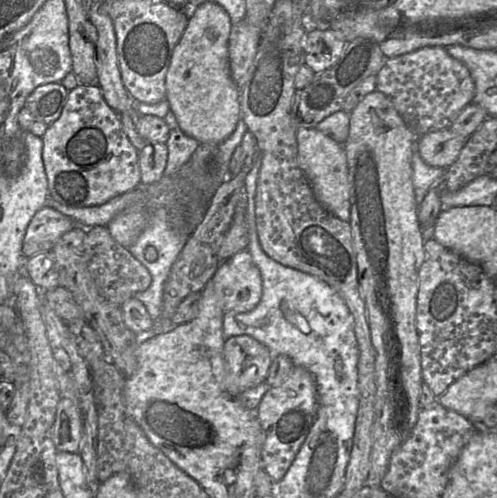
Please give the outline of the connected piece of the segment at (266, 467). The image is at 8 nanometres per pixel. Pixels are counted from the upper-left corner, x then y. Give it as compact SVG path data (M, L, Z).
M293 365L290 373L280 386L270 387L263 395L255 411L265 435L261 455L262 469L267 473L272 481L278 482L280 479L282 479L293 463L316 419L317 410L317 388L314 378L308 370L297 365Z

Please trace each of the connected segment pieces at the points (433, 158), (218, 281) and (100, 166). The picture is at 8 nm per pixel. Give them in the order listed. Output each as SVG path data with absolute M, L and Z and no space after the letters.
M450 129L429 132L416 138L416 148L426 164L448 168L458 158L467 139Z
M247 249L221 263L211 281L225 312L249 312L261 299L261 274Z
M80 84L69 90L60 117L48 126L41 138L49 192L63 205L102 205L141 186L139 151L130 142L118 114L107 104L97 84Z

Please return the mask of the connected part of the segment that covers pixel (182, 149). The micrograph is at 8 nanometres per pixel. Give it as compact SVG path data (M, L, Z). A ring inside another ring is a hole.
M170 111L163 117L169 128L169 138L166 141L168 158L163 178L175 175L181 167L186 164L197 147L199 142L186 135L179 127L175 115Z

